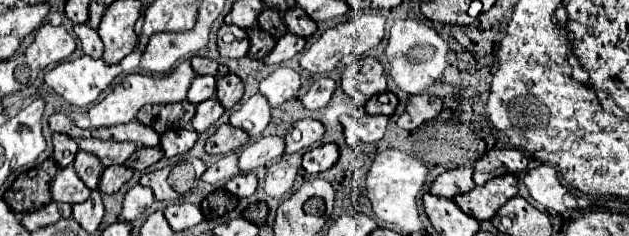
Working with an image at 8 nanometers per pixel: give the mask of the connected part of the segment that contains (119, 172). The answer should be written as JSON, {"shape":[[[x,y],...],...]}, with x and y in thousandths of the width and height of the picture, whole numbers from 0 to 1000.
{"shape":[[[197,699],[169,708],[159,750],[159,818],[184,818],[207,750],[210,750],[210,716]]]}

